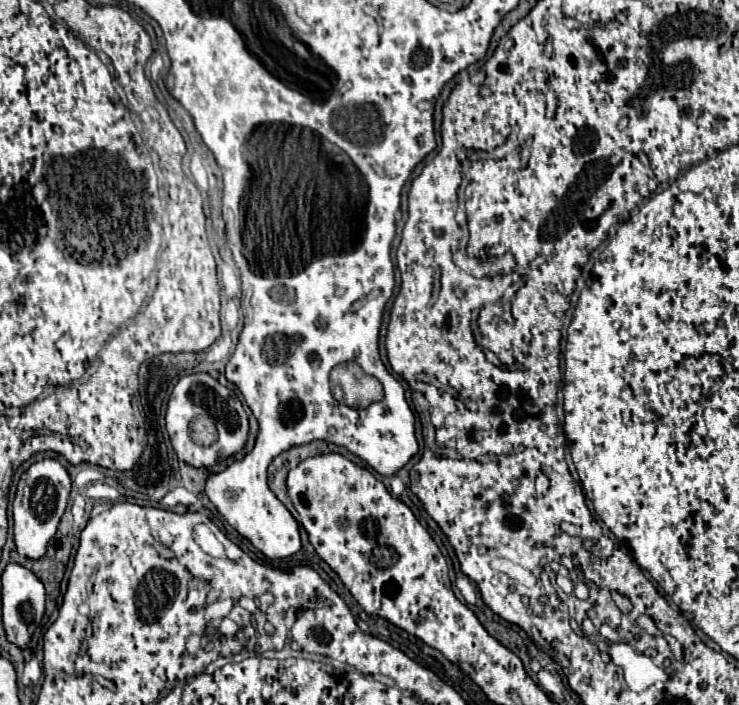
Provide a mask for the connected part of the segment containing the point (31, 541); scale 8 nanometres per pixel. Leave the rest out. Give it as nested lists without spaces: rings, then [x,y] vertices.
[[[43,459],[33,463],[17,483],[17,493],[13,501],[13,521],[15,521],[15,545],[17,551],[25,557],[39,559],[45,555],[45,549],[51,537],[57,531],[57,525],[63,517],[71,491],[71,477],[67,469],[57,459]]]

